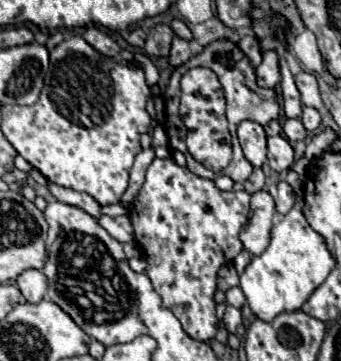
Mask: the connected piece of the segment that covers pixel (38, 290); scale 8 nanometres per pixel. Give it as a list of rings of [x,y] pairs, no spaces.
[[[26,270],[18,276],[16,282],[24,300],[30,304],[38,304],[46,296],[48,284],[46,284],[46,276],[40,270]]]

